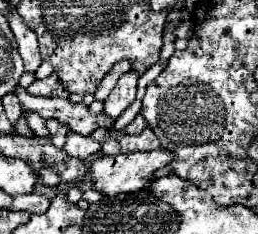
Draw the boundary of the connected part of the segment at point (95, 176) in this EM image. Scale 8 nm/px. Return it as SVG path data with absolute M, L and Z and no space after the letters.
M164 147L128 155L106 155L90 165L90 179L94 181L94 189L104 189L110 197L118 193L136 193L154 179L154 171L164 169L172 161L174 155Z

